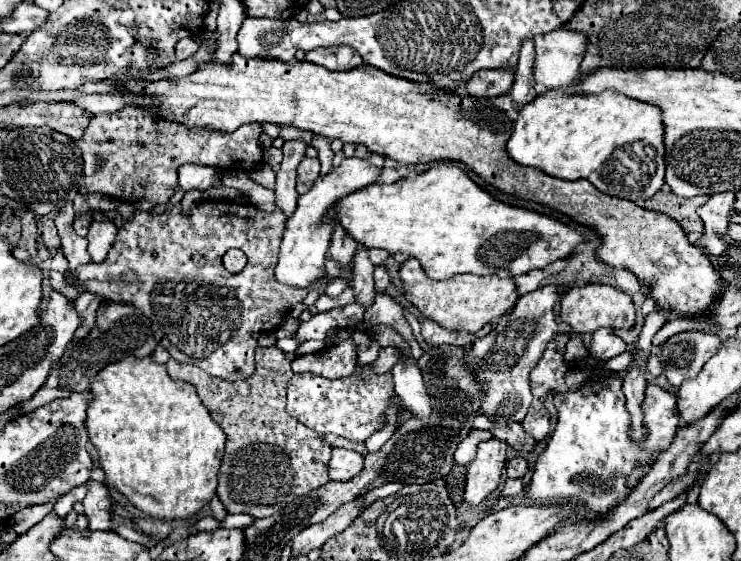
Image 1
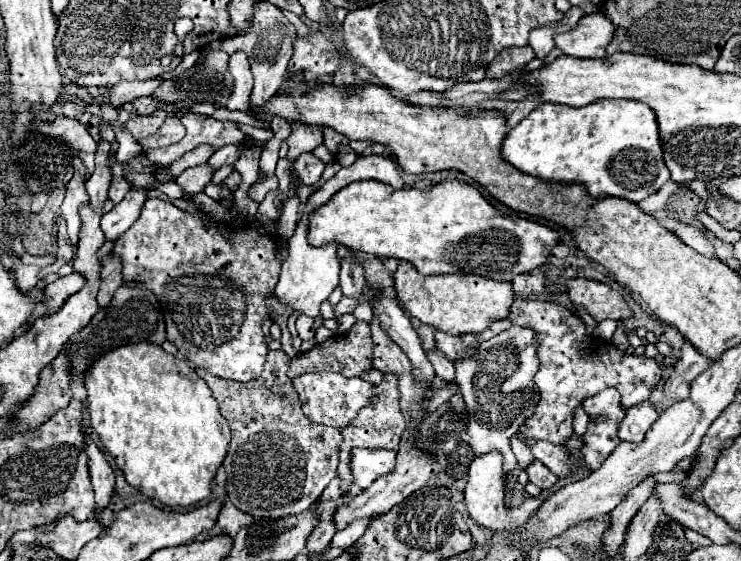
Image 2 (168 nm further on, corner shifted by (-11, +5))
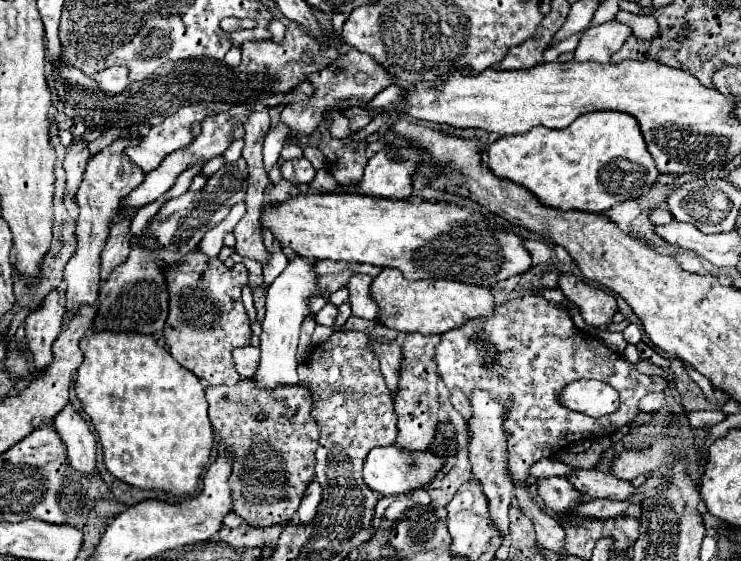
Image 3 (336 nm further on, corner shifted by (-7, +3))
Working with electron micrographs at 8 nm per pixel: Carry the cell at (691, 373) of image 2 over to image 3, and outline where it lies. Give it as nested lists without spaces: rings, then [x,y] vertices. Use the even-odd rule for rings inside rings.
[[[660,392],[647,394],[643,398],[643,402],[639,402],[639,406],[641,406],[641,412],[657,412],[657,410],[661,410],[665,406],[666,402],[667,395],[664,392]]]

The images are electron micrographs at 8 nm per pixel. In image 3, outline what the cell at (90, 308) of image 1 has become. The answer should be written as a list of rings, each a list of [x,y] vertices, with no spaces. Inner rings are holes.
[[[113,226],[107,238],[107,244],[101,252],[101,282],[105,282],[111,272],[123,264],[131,252],[131,232],[129,226]]]

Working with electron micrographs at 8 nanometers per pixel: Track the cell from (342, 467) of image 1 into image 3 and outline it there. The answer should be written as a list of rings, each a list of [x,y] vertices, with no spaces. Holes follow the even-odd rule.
[[[383,446],[383,448],[373,448],[367,454],[363,462],[363,480],[373,492],[379,492],[381,496],[389,496],[389,494],[409,492],[429,484],[441,466],[443,466],[443,460],[429,452],[411,458],[411,456],[405,456],[397,446]]]

